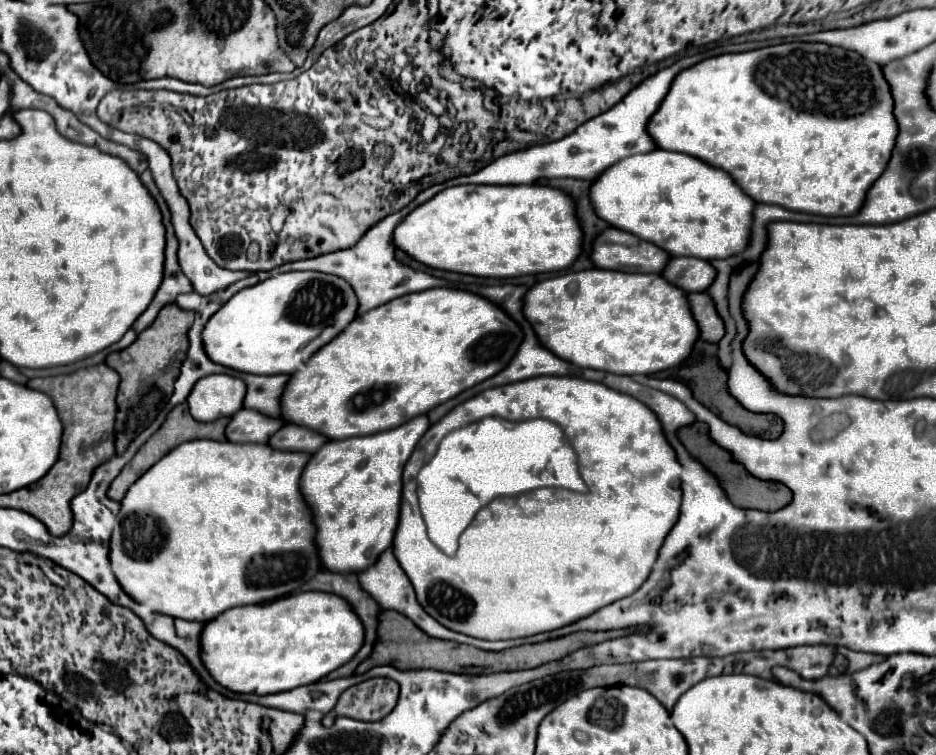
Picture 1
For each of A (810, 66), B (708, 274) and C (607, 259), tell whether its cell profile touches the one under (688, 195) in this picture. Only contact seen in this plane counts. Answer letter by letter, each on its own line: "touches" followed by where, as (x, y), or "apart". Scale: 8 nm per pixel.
A: touches (715, 167)
B: touches (691, 256)
C: touches (642, 239)

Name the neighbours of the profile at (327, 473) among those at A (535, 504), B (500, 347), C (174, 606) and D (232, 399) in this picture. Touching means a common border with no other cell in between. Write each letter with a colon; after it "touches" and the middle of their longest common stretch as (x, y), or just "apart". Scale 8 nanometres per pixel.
A: touches (402, 477)
B: touches (378, 431)
C: touches (311, 511)
D: apart

